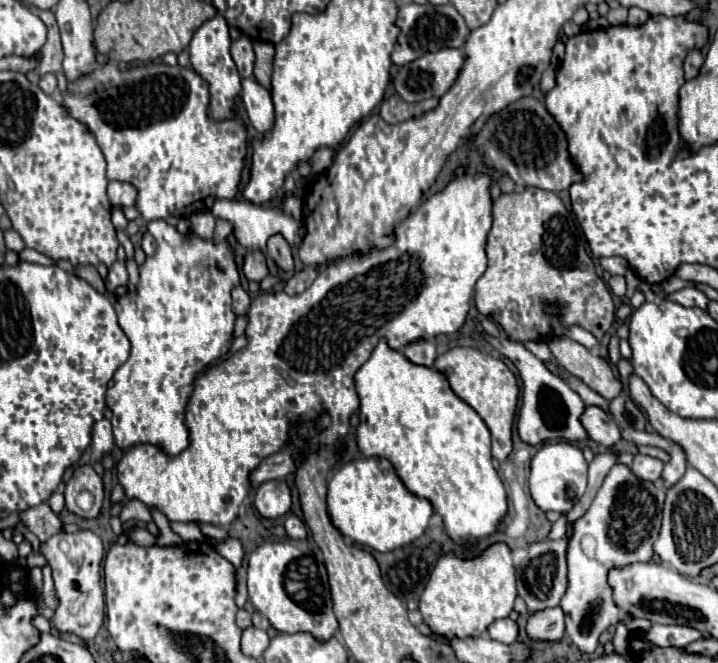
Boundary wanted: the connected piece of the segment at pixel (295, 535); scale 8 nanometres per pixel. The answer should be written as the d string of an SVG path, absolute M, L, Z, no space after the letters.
M289 513L287 519L285 519L285 531L287 531L287 535L289 535L291 539L295 539L295 541L307 537L307 527L305 527L305 523L303 523L297 515L293 515L293 513Z

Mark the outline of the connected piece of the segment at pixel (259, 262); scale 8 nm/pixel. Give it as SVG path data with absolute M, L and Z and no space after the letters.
M251 251L251 253L245 257L243 273L245 273L245 277L247 277L249 281L263 281L263 279L269 275L265 255L263 255L261 251Z

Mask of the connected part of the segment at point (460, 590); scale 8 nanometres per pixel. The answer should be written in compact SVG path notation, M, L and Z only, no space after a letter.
M497 543L475 559L459 559L455 555L441 557L419 597L419 611L423 615L423 623L431 627L435 637L445 641L455 637L481 637L495 619L509 617L515 597L517 589L511 551L507 545Z

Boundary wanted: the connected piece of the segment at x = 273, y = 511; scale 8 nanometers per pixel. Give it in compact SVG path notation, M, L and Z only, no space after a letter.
M283 479L261 483L255 493L255 507L261 517L277 519L291 509L291 489Z

